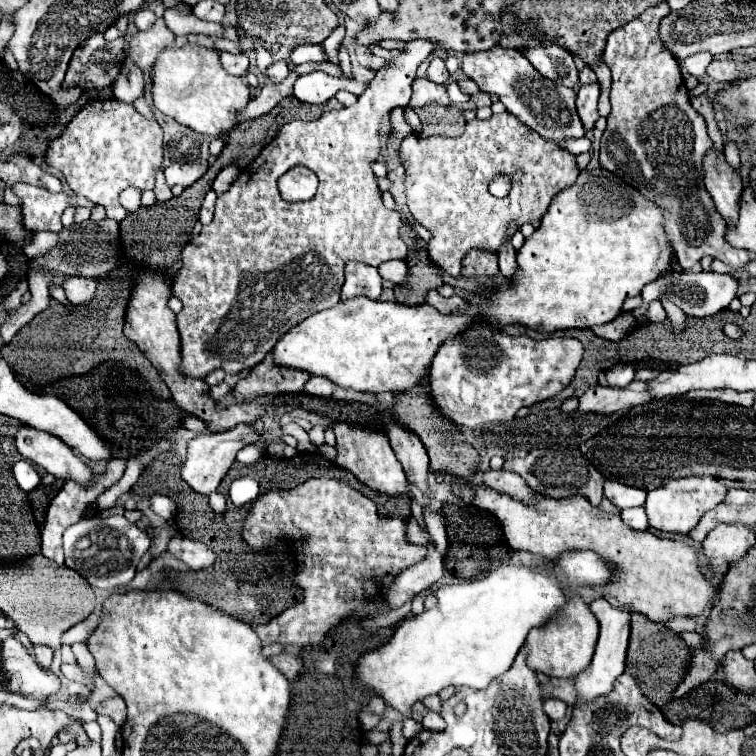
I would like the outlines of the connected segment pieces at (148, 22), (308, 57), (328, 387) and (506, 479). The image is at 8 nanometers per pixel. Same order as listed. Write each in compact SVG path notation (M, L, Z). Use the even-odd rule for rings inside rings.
M141 8L137 10L137 16L135 16L135 24L139 30L149 30L155 22L155 12L151 8Z
M297 46L289 54L291 64L303 62L323 62L323 46Z
M311 376L309 382L305 384L305 392L311 396L321 396L321 398L329 398L335 392L335 384L329 378L323 376Z
M489 468L485 474L483 474L483 482L499 492L505 492L505 494L511 494L513 498L521 498L523 502L531 502L533 498L533 490L527 486L527 482L523 482L523 478L519 478L519 474L515 474L513 470L505 470L505 468L499 468L499 470L493 470Z

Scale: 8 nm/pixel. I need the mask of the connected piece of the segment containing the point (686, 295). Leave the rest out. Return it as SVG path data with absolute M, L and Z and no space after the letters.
M673 272L671 276L663 276L651 284L647 284L643 290L641 290L641 306L637 306L631 314L635 318L645 318L645 310L647 310L647 304L653 302L653 300L659 300L663 294L665 298L673 300L687 316L695 316L695 318L707 318L707 316L713 316L725 308L729 308L731 300L737 298L737 288L739 288L739 282L731 276L731 274L717 274L717 272L699 272L699 274L687 274L687 272Z

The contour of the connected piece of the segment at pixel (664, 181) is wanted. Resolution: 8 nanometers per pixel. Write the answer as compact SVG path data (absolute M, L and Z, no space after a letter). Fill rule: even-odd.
M661 2L659 6L647 8L641 16L637 16L623 28L617 28L607 38L607 44L601 52L601 62L611 70L613 110L607 116L607 128L601 138L599 164L601 168L621 176L629 186L639 190L647 200L651 200L663 210L663 228L667 232L667 238L683 270L693 268L707 254L725 262L731 270L745 268L745 264L751 260L749 252L737 250L723 240L725 220L715 210L715 204L703 186L701 160L705 152L713 146L713 142L707 134L705 118L697 114L697 110L689 102L689 90L685 88L679 62L675 60L673 52L665 46L665 42L659 38L659 22L667 14L669 14L669 6L667 2Z

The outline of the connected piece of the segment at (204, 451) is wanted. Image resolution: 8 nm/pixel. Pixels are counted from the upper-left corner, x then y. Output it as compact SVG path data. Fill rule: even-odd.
M239 424L227 432L221 434L211 434L211 436L197 436L189 440L187 444L187 462L185 468L181 470L181 476L185 482L193 482L193 490L199 494L205 494L209 497L209 504L215 513L223 513L227 510L227 500L225 496L217 492L219 482L223 480L225 472L231 468L235 454L245 448L249 442L257 440L259 434L253 430L251 424Z

